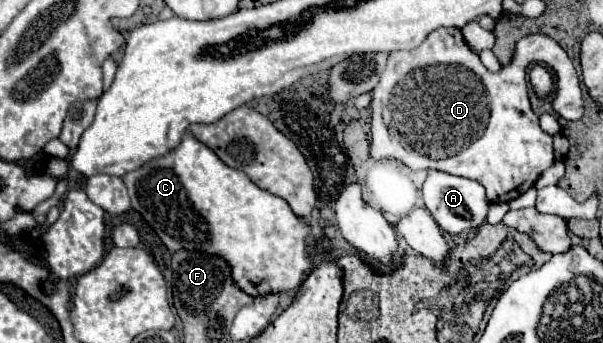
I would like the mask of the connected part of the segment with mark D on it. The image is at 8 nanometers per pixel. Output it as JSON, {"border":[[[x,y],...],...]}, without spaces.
{"border":[[[457,28],[433,30],[415,50],[399,50],[389,54],[385,72],[371,92],[371,156],[377,160],[399,160],[411,170],[441,170],[455,176],[465,176],[481,182],[487,188],[489,202],[511,202],[527,192],[535,180],[547,170],[553,158],[553,138],[539,126],[539,118],[531,110],[527,96],[527,66],[545,64],[555,72],[556,83],[552,106],[561,112],[583,114],[579,76],[567,52],[549,36],[531,34],[517,42],[515,54],[499,72],[489,72],[479,56],[465,44]]]}

